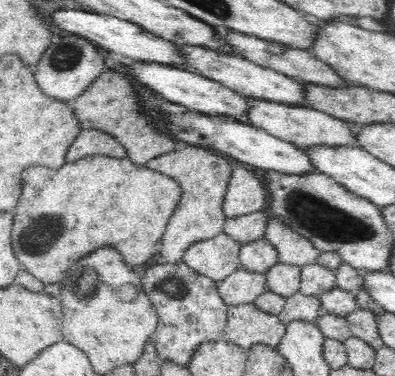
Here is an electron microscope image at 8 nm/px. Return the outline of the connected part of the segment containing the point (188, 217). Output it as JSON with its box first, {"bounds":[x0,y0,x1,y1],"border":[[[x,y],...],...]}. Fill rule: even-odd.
{"bounds":[146,145,233,263],"border":[[[187,145],[180,151],[159,155],[153,160],[149,160],[146,166],[173,177],[183,189],[181,200],[169,218],[165,236],[161,238],[161,244],[159,244],[159,253],[163,257],[163,262],[178,263],[182,260],[184,252],[193,243],[223,233],[223,226],[228,218],[225,216],[222,206],[233,166],[223,155],[195,145]]]}

